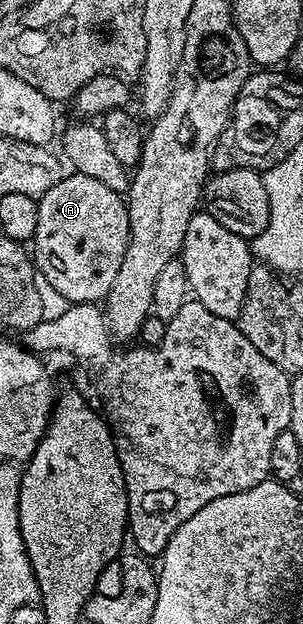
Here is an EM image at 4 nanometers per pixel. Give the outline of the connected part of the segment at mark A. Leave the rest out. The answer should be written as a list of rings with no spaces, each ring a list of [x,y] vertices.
[[[75,171],[69,175],[61,175],[56,184],[38,198],[38,230],[32,235],[30,252],[43,283],[48,283],[64,302],[95,304],[107,296],[110,286],[114,286],[114,277],[122,266],[130,234],[128,205],[123,195],[110,190],[105,183],[98,182],[98,179]]]

